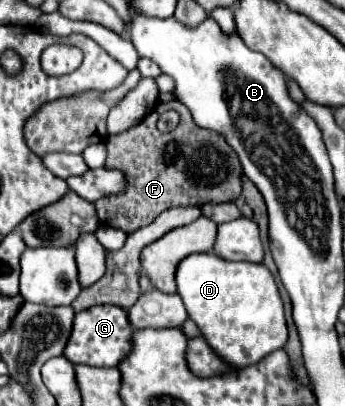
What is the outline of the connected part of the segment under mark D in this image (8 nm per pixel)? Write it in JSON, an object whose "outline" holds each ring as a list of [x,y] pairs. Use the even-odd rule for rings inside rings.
{"outline":[[[213,253],[189,255],[185,257],[185,261],[181,261],[181,265],[177,265],[177,293],[183,299],[187,315],[197,323],[201,337],[231,369],[243,369],[247,365],[253,365],[267,353],[281,349],[287,341],[283,303],[269,269],[265,269],[265,265],[261,263],[233,263]]]}

